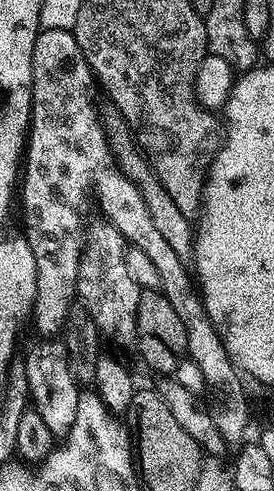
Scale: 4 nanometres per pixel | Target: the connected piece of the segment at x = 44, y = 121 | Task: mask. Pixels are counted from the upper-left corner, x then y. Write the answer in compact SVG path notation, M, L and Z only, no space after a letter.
M39 30L36 45L32 45L30 129L24 148L24 170L20 175L22 221L26 225L24 237L32 249L32 257L36 257L32 324L42 337L57 336L66 326L70 304L76 299L84 238L84 222L78 210L82 207L82 191L95 187L109 222L155 262L162 278L161 290L168 301L172 301L172 309L176 309L188 332L186 353L189 362L198 366L198 375L206 386L205 402L212 421L216 421L216 429L220 429L226 445L241 444L247 438L246 426L250 423L250 407L242 388L243 376L228 357L220 333L216 333L212 321L206 318L206 306L187 264L156 230L152 213L148 213L148 205L144 205L138 186L118 170L99 108L94 108L94 85L96 89L96 76L73 30Z

